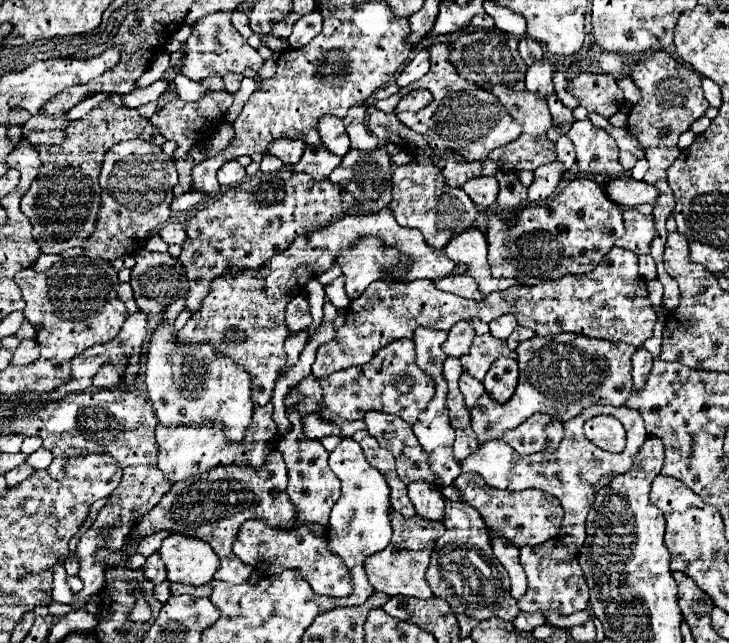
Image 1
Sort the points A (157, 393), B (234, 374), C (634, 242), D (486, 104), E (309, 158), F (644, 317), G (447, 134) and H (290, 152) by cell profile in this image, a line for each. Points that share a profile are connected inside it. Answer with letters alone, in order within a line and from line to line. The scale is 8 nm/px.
A B
C
D G
E
F
H

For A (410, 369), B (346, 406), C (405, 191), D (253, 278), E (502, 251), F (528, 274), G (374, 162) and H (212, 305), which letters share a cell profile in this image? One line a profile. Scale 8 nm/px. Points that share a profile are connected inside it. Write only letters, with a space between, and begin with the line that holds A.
A B
C
D H
E F
G

